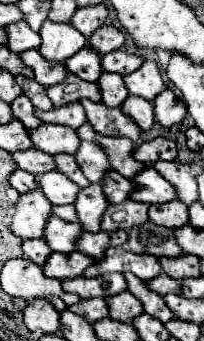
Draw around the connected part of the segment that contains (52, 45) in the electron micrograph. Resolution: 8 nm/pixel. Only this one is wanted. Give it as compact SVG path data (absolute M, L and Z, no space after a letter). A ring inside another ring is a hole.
M45 20L39 34L43 38L39 52L53 62L65 62L87 44L87 40L71 24L57 24Z

